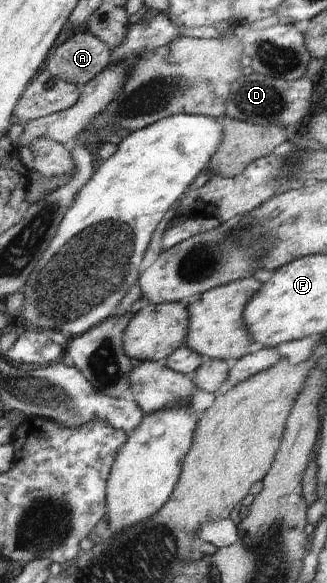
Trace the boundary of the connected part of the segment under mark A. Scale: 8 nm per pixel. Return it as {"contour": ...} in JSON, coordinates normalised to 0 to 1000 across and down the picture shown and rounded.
{"contour":[[[245,53],[180,77],[141,118],[199,141],[257,149],[346,103],[346,87],[275,53]]]}

